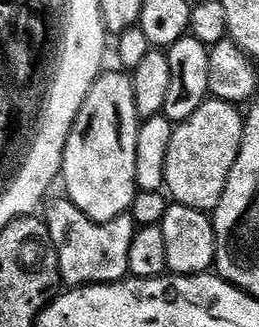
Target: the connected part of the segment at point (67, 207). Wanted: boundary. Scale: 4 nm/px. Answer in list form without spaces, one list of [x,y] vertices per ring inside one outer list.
[[[61,198],[58,204],[47,208],[43,219],[53,240],[65,240],[65,244],[69,244],[69,240],[77,240],[77,244],[81,244],[81,248],[61,248],[57,253],[57,256],[65,256],[65,273],[61,276],[69,276],[69,286],[113,286],[118,283],[113,276],[121,282],[130,275],[129,255],[135,231],[132,215],[115,218],[110,224],[95,224],[68,199]]]

